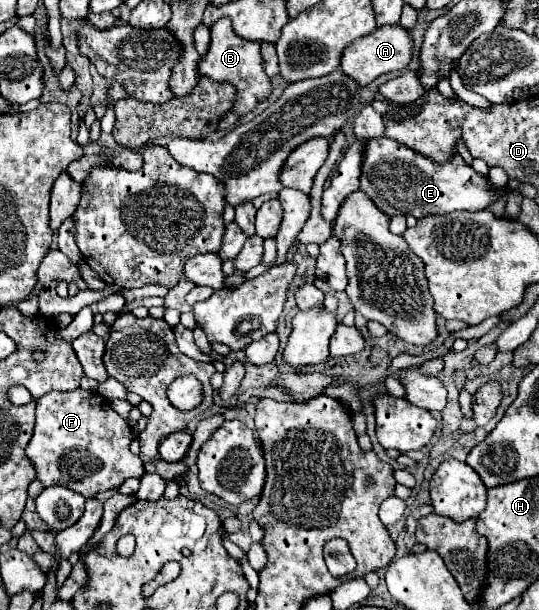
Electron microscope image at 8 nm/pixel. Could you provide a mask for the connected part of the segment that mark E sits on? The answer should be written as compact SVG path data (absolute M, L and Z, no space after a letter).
M387 136L369 138L365 142L365 160L361 162L361 190L381 208L387 216L411 214L425 218L433 214L449 214L457 210L485 210L501 194L493 192L487 178L479 176L471 166L455 156L447 164L435 164L425 156L401 146Z

